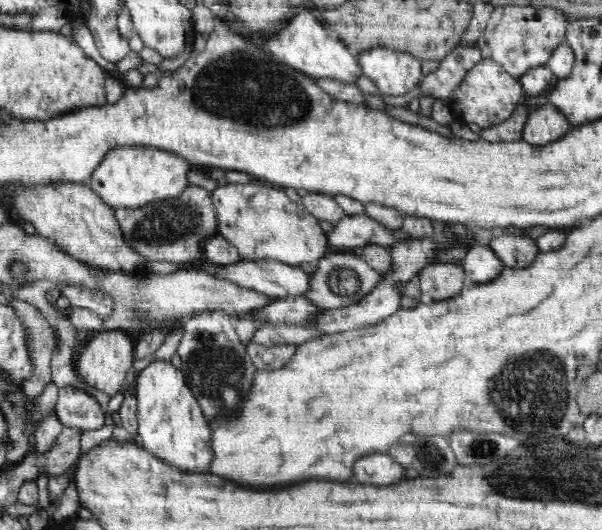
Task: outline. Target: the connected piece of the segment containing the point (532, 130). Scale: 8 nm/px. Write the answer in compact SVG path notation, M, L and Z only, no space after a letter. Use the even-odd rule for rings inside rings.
M543 103L535 107L528 113L522 133L522 140L529 145L547 145L561 139L574 127L554 105Z

